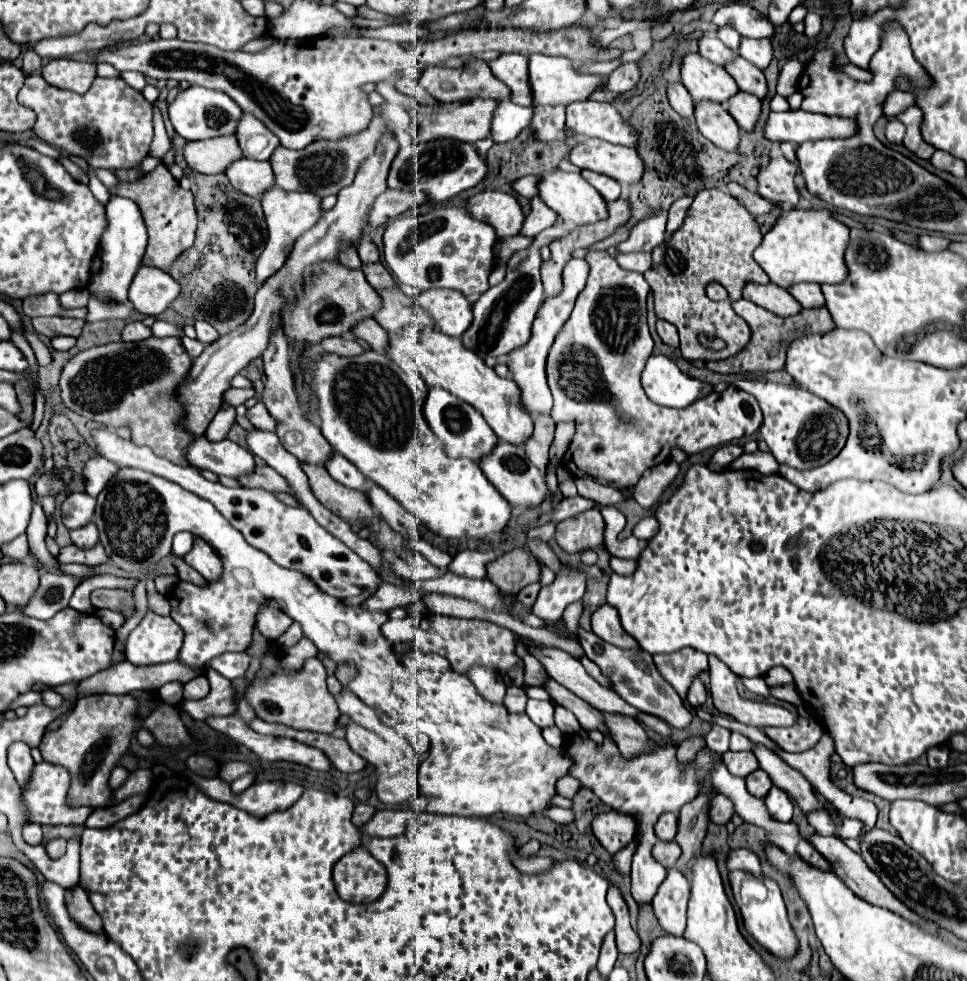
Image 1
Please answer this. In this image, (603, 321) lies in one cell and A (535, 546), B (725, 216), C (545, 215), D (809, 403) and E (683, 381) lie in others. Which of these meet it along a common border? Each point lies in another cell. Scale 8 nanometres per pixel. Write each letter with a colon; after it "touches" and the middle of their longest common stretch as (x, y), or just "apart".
A: apart
B: touches (646, 281)
C: apart
D: touches (756, 399)
E: touches (671, 406)

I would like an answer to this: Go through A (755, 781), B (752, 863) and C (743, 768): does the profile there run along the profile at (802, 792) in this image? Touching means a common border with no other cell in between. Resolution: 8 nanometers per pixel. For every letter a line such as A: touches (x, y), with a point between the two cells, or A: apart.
A: touches (767, 775)
B: apart
C: touches (756, 759)

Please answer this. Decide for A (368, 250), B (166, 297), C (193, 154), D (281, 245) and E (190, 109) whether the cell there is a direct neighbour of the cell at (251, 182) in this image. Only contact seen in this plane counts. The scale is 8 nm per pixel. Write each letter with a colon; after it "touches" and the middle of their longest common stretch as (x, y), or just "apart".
A: apart
B: apart
C: touches (231, 162)
D: touches (267, 190)
E: apart

